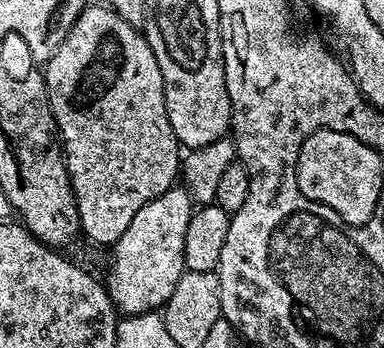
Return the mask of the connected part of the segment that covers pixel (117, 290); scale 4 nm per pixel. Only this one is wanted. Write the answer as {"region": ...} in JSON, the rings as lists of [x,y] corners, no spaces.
{"region":[[[171,186],[159,197],[147,201],[112,244],[107,290],[113,306],[122,316],[164,308],[171,293],[175,293],[175,285],[179,285],[179,277],[186,270],[183,237],[187,237],[187,221],[191,221],[194,210],[193,198],[184,186]]]}

